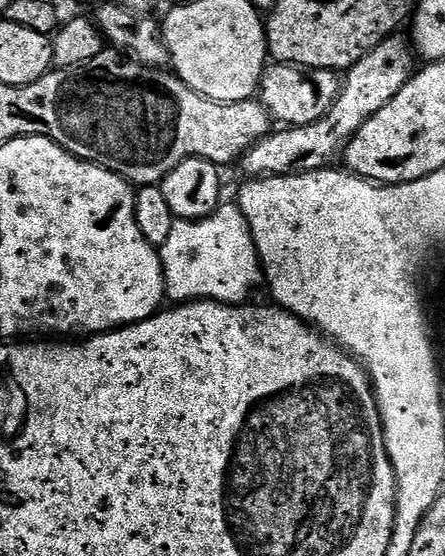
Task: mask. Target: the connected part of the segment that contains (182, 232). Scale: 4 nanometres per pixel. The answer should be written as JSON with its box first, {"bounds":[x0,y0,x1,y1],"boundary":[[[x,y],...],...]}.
{"bounds":[159,202,265,304],"boundary":[[[235,202],[219,204],[210,217],[200,221],[176,219],[167,242],[159,248],[162,270],[165,273],[167,298],[174,303],[188,303],[192,300],[214,300],[222,304],[243,304],[250,293],[265,282],[265,271],[252,239],[251,228],[243,212]]]}

